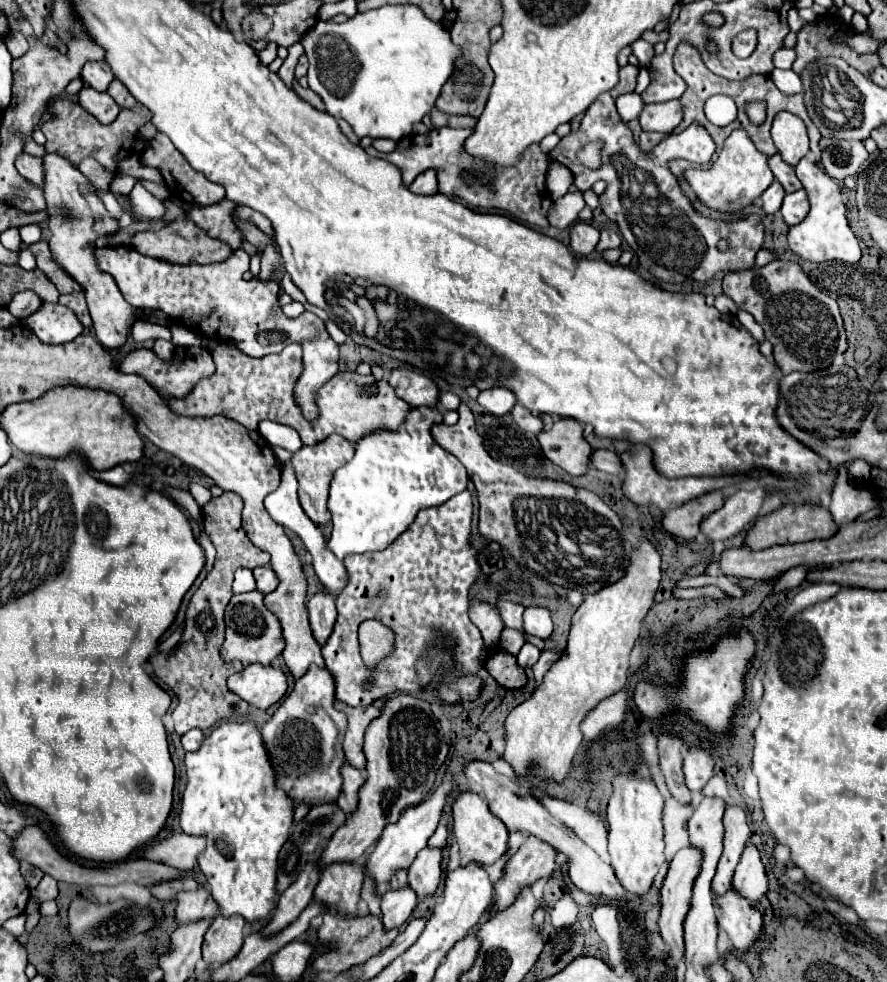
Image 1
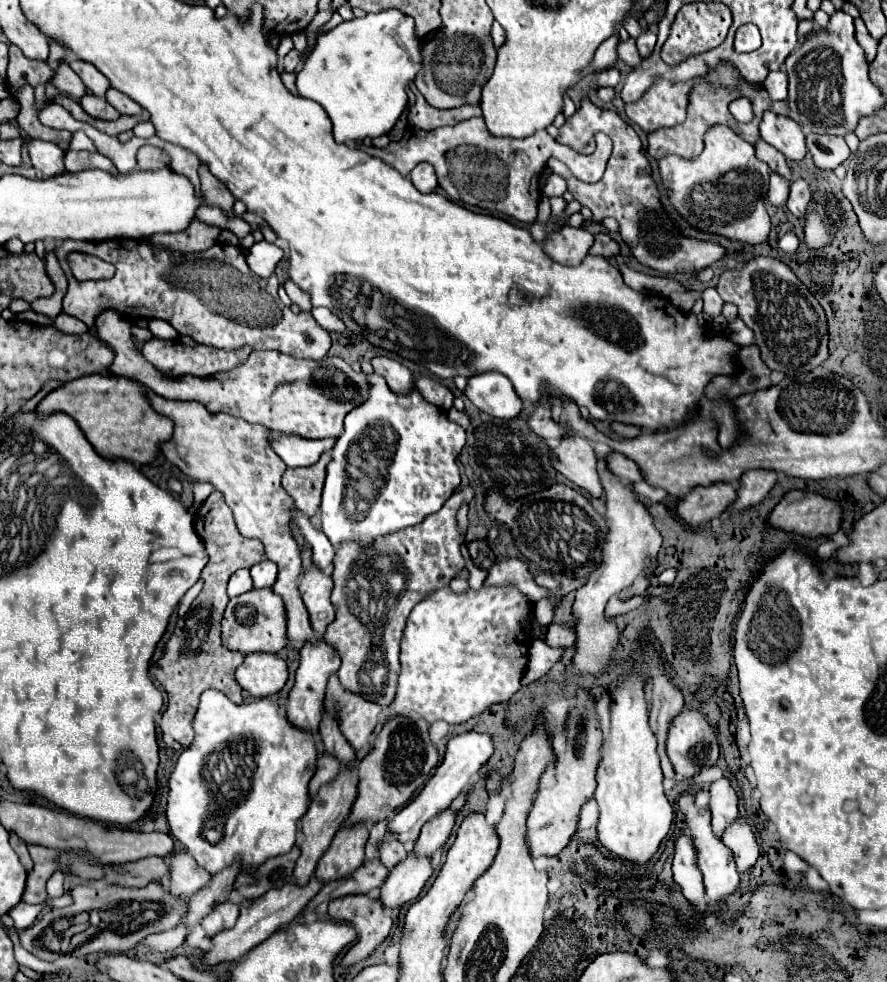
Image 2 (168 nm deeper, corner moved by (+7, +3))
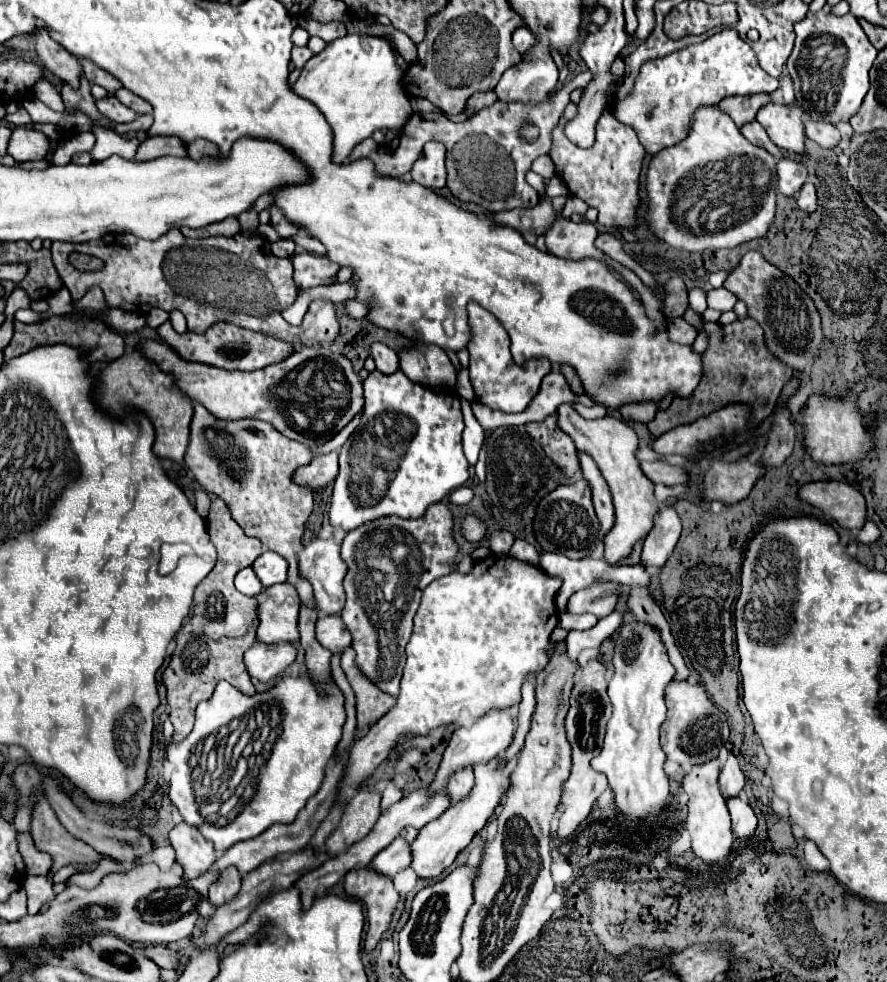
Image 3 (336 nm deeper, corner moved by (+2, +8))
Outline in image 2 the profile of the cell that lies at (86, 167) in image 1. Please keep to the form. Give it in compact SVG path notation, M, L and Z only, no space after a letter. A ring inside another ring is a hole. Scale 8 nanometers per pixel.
M67 152L65 154L67 172L81 172L81 170L89 170L89 168L99 168L99 170L117 174L117 168L105 156L99 156L97 152L93 152L93 154L91 152Z

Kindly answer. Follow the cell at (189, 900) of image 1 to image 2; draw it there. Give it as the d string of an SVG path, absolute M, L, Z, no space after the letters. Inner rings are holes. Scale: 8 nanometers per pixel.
M183 850L171 854L169 874L171 874L171 894L187 898L191 898L211 880L211 874L205 872L205 868L201 868L193 860L193 856L189 856L189 852Z

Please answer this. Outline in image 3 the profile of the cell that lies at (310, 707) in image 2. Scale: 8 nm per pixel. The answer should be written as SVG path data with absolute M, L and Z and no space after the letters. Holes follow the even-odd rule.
M320 615L316 621L316 639L322 647L326 647L332 655L344 653L344 649L352 643L350 633L338 615Z

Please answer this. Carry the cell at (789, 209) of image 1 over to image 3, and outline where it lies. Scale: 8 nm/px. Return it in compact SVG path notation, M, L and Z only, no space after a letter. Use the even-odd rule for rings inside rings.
M806 183L800 189L800 193L798 193L798 207L802 211L808 211L808 213L812 213L816 209L816 189L814 189L812 183Z

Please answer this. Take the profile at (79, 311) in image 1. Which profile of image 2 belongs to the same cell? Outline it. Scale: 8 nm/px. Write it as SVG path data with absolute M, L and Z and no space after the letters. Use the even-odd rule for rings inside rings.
M67 240L55 242L53 252L69 282L63 298L63 312L79 318L88 328L95 326L95 318L103 310L117 308L117 312L121 312L127 320L161 318L167 320L179 334L185 334L199 344L209 344L223 350L251 346L253 350L279 350L295 358L321 360L331 348L329 332L315 322L311 312L307 312L307 316L297 316L279 300L279 282L275 274L261 278L249 270L241 246L217 242L205 252L181 254L171 252L169 248L155 248L147 244L147 240ZM71 250L93 254L105 262L111 262L117 268L115 276L111 280L97 282L75 280L67 264L67 254ZM217 294L223 298L217 300ZM195 310L199 314L195 314Z

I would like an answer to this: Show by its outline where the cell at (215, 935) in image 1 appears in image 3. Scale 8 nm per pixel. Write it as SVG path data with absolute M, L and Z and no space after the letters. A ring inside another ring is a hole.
M234 867L222 871L218 883L214 883L210 887L210 903L214 907L230 903L238 895L238 891L240 891L240 881L242 879L240 879L240 875L238 875L238 871Z

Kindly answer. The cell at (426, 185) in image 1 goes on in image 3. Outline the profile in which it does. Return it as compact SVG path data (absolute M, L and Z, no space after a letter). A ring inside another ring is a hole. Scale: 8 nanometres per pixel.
M436 141L428 143L420 159L412 167L412 179L430 189L442 189L446 185L444 169L444 147Z

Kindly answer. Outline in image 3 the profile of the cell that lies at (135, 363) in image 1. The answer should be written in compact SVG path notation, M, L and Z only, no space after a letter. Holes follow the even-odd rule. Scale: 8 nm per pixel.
M170 321L162 323L156 331L162 337L162 341L168 343L182 359L206 363L206 365L220 367L220 369L242 369L242 371L262 369L270 363L276 363L278 359L284 359L286 355L290 355L290 351L294 351L294 347L290 347L290 343L282 343L274 337L260 335L260 333L254 333L254 331L246 331L246 329L234 327L230 323L218 323L216 327L210 327L210 331L206 331L204 335L194 335L192 331L186 331L184 335L178 335L172 329Z

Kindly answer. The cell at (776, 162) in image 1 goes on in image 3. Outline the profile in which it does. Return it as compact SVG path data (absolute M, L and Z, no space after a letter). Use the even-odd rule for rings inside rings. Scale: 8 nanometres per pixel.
M754 121L754 123L748 123L746 127L742 127L740 129L742 131L742 135L750 141L750 143L754 143L754 145L758 145L758 147L764 147L770 155L774 155L774 157L778 157L778 159L782 159L782 157L786 157L786 153L780 149L780 147L776 147L772 141L770 141L770 137L768 137L768 133L764 131L764 127L758 123L758 121Z

